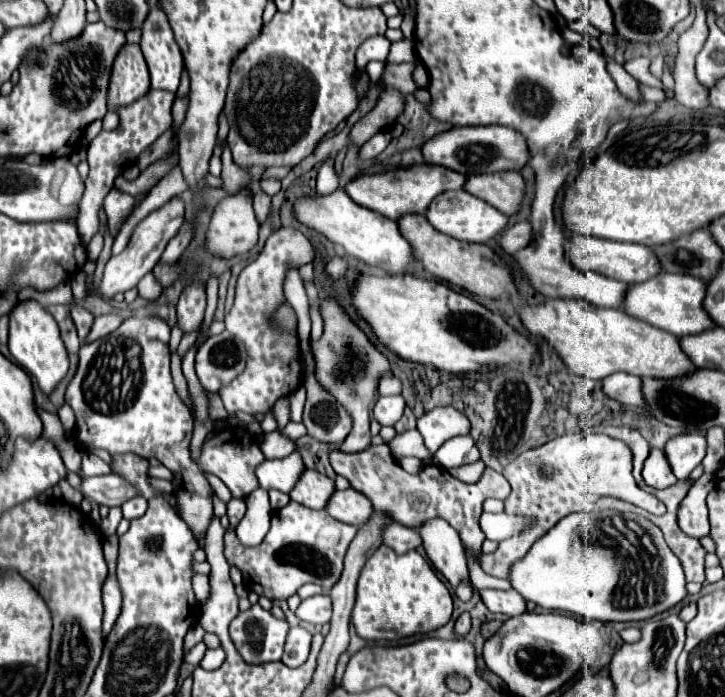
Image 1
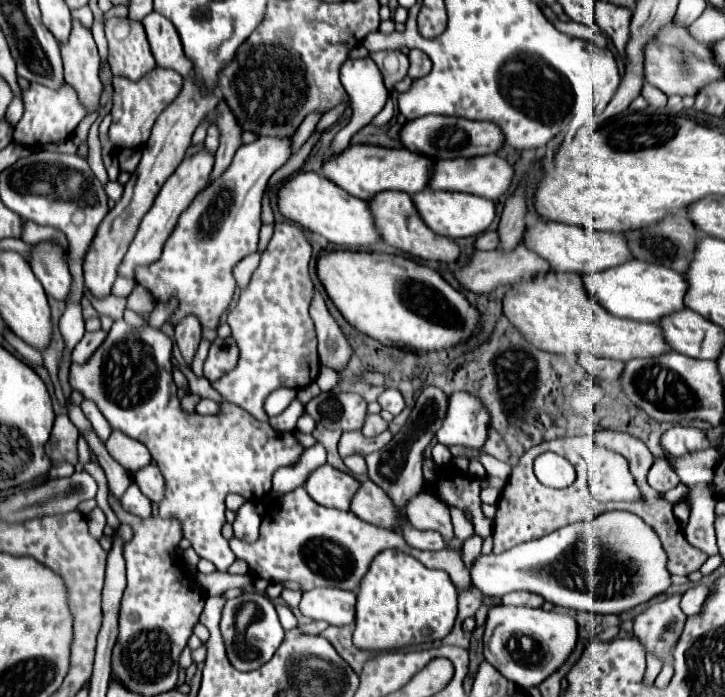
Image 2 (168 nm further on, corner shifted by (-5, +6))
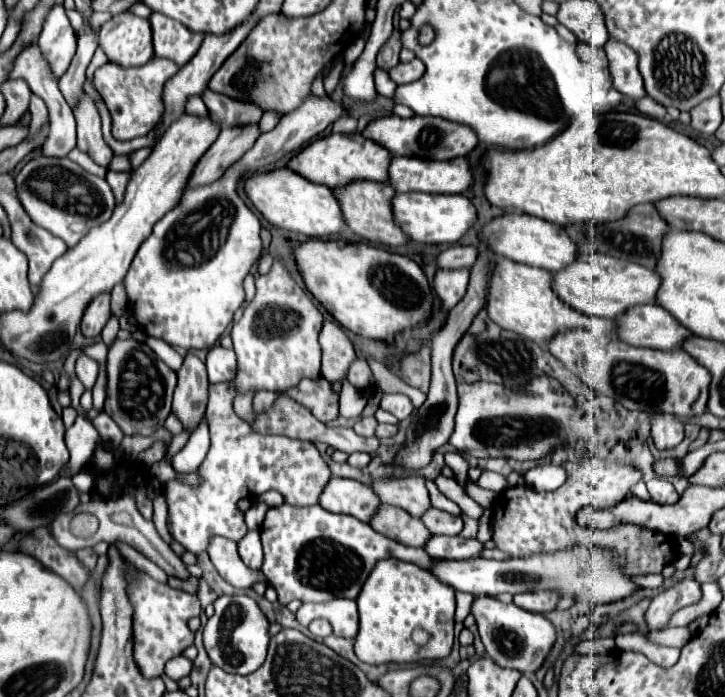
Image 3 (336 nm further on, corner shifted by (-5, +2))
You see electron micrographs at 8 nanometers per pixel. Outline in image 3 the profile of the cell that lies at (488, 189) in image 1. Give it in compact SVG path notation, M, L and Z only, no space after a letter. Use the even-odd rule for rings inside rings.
M394 156L388 166L388 178L396 192L428 192L428 194L462 194L472 186L472 170L470 164L464 158L452 158L452 160L424 160L424 158L412 158L412 156Z

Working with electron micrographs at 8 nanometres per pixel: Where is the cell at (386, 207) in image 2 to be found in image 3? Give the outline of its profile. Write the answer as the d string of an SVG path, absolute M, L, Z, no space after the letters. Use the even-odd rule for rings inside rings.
M358 180L358 182L348 182L348 186L336 186L332 192L344 212L346 226L350 230L354 230L360 238L366 238L366 240L378 242L378 244L386 244L386 246L400 246L400 244L408 242L404 232L394 226L392 206L390 206L390 200L394 196L392 186L388 186L384 182Z

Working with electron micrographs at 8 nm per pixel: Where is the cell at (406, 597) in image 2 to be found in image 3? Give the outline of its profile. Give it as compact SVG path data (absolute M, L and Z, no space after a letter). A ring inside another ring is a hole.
M392 558L378 562L356 602L360 630L354 650L362 662L376 666L386 662L416 664L422 660L442 660L450 654L454 642L454 590L424 568ZM420 632L428 634L426 644L418 638Z

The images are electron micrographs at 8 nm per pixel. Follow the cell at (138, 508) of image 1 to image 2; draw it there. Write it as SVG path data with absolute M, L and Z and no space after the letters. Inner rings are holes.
M132 482L132 486L126 490L122 498L122 508L140 518L148 518L148 514L152 514L152 502L140 492L136 482Z

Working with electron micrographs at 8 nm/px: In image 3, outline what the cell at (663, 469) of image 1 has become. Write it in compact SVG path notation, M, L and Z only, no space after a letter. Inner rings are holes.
M654 478L654 480L646 482L646 486L648 486L648 494L650 494L652 502L656 502L656 504L676 504L680 500L674 486L670 482L666 482L664 478Z

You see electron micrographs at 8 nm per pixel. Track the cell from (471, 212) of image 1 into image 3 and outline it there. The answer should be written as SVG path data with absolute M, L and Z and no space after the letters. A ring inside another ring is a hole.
M406 192L394 194L392 198L394 222L412 242L422 244L454 244L476 220L476 208L462 194L424 194L424 192Z

